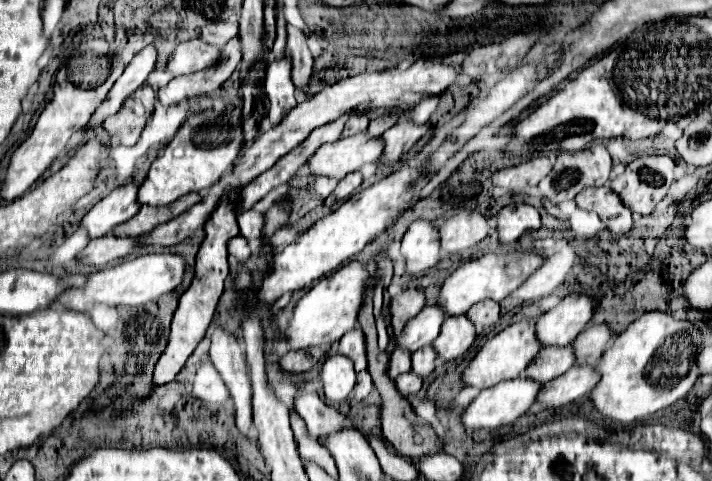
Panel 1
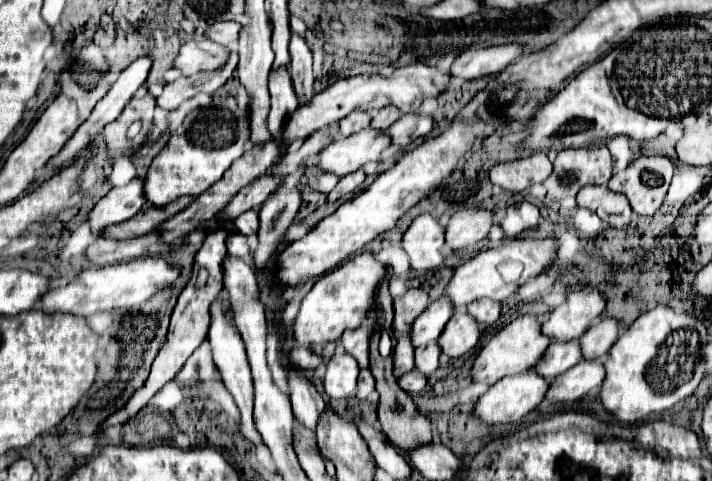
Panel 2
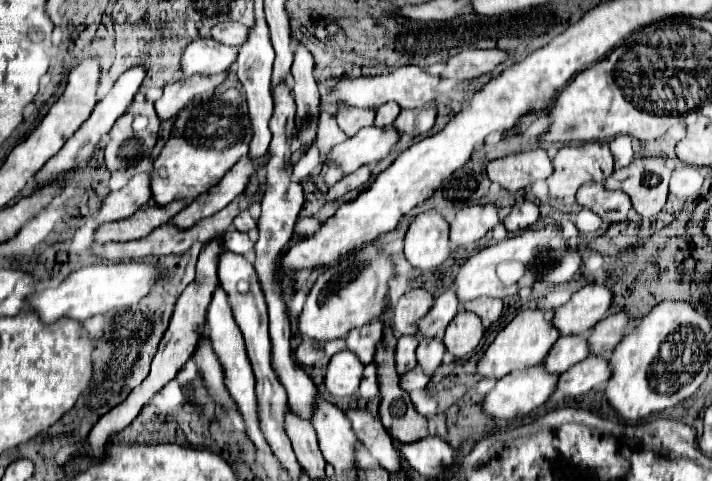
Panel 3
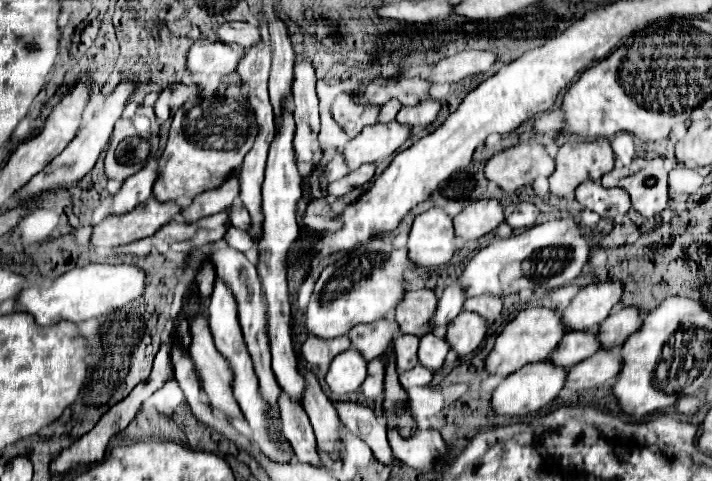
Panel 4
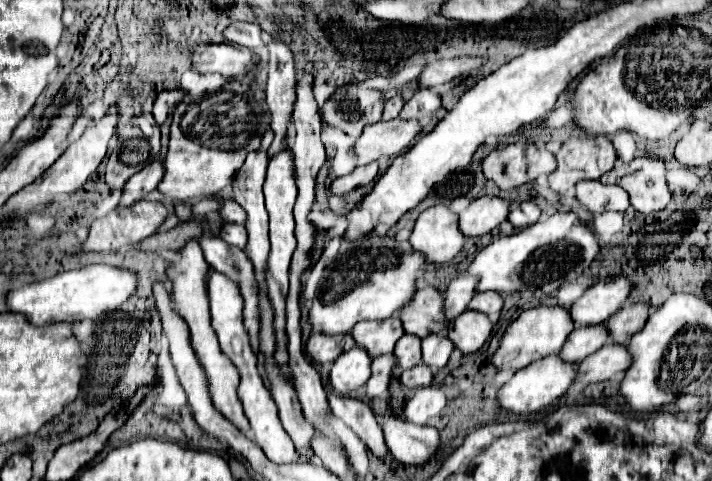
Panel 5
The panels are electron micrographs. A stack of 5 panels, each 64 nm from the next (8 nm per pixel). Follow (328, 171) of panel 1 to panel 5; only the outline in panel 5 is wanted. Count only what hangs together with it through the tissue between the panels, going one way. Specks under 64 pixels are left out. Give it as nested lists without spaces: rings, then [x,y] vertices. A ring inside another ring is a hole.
[[[398,118],[366,126],[362,136],[356,140],[352,148],[358,166],[406,152],[414,144],[414,138],[420,130],[422,126],[418,120],[398,120]]]

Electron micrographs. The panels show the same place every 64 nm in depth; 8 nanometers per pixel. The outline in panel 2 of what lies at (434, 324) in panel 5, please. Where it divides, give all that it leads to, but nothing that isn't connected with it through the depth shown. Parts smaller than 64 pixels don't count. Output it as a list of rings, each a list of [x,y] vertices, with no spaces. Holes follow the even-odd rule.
[[[408,290],[400,298],[394,298],[394,332],[408,334],[412,320],[416,320],[428,304],[428,294],[422,290]]]

